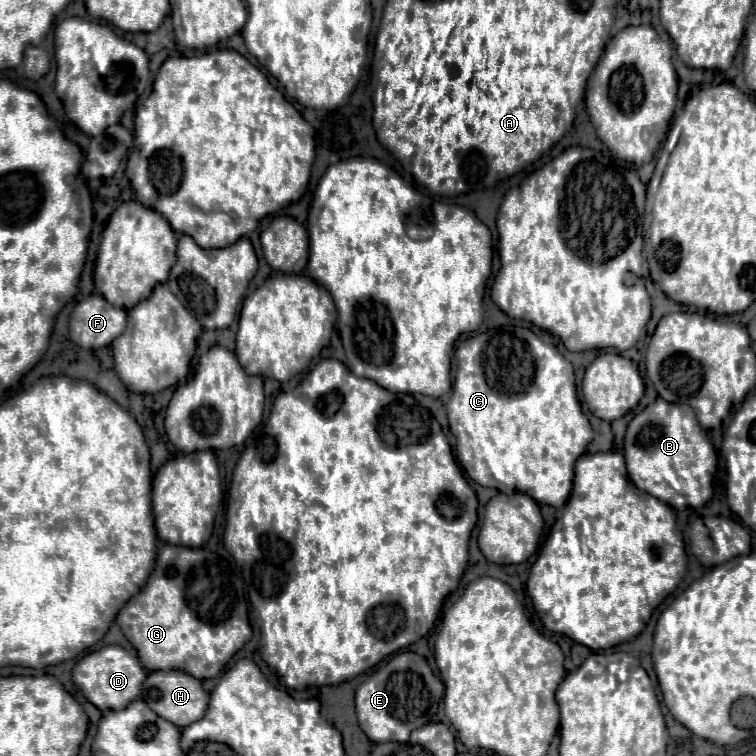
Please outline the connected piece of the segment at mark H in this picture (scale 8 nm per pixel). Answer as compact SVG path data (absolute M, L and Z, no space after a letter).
M169 670L169 672L149 672L147 680L143 682L143 694L141 698L147 702L147 706L163 716L165 720L173 722L179 728L185 728L187 724L193 724L195 720L203 718L203 712L207 710L209 704L209 694L203 690L201 680L179 672L179 670Z

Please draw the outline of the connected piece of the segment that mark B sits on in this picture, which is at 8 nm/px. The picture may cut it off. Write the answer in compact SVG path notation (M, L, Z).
M657 398L629 422L623 450L633 484L661 502L683 510L699 508L713 496L717 452L689 406L671 404Z

